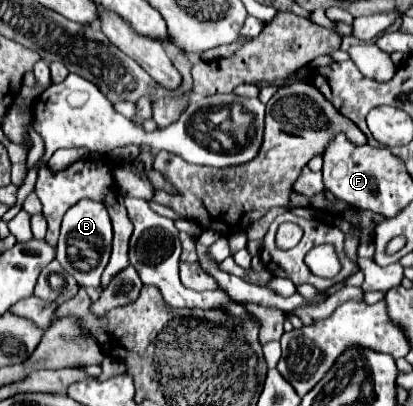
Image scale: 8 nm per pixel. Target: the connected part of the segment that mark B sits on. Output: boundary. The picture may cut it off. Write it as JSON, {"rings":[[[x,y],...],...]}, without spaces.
{"rings":[[[79,200],[73,208],[67,210],[63,224],[61,224],[61,234],[57,242],[57,260],[59,264],[77,280],[79,286],[99,286],[101,274],[109,262],[111,254],[111,220],[107,214],[107,208],[101,202],[95,200]]]}

